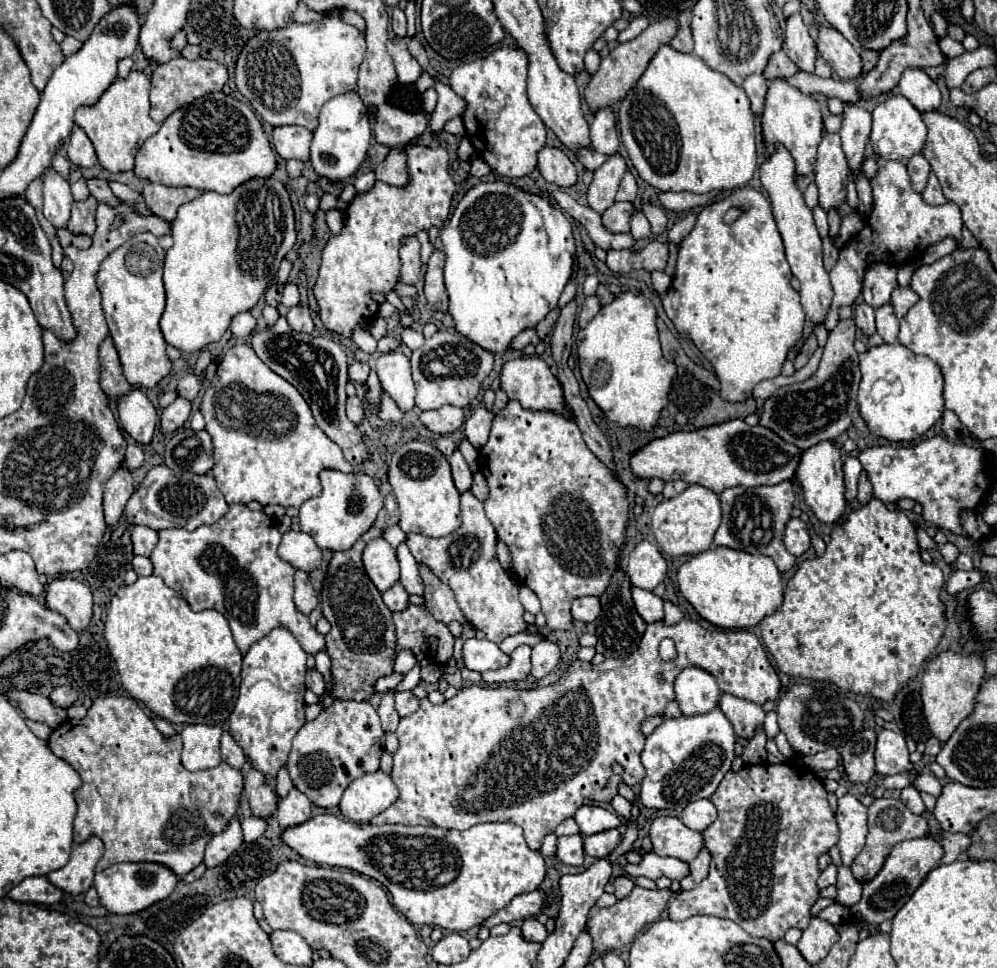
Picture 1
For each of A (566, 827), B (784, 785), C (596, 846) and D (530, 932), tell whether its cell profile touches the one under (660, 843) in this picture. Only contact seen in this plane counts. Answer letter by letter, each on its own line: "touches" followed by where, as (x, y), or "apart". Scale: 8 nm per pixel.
A: apart
B: touches (703, 838)
C: apart
D: apart

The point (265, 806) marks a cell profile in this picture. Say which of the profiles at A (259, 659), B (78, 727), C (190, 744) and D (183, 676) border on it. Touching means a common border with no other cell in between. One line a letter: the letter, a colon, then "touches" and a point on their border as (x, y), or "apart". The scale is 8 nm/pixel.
A: touches (259, 771)
B: touches (242, 784)
C: apart
D: apart

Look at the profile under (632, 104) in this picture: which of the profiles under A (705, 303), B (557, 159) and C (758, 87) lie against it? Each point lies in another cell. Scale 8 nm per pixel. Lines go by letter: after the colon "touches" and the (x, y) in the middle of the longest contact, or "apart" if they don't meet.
A: touches (738, 187)
B: apart
C: touches (749, 100)

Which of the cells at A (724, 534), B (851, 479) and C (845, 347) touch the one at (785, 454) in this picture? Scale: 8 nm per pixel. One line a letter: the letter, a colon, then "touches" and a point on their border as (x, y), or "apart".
A: touches (754, 486)
B: apart
C: touches (779, 436)

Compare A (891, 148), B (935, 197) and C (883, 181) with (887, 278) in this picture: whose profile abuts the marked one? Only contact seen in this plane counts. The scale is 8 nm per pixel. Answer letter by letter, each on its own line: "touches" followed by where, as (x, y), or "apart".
A: apart
B: apart
C: touches (868, 266)

